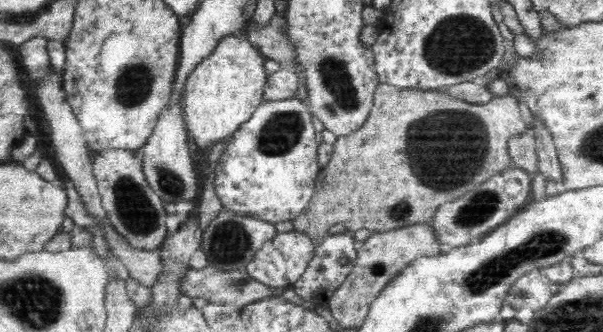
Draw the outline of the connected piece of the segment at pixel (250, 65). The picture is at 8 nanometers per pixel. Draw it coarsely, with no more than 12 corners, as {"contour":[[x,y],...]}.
{"contour":[[221,39],[183,89],[189,147],[213,149],[263,103],[264,55]]}

